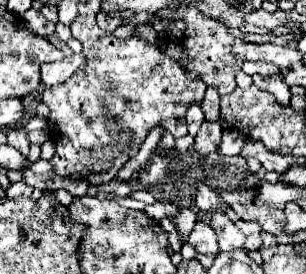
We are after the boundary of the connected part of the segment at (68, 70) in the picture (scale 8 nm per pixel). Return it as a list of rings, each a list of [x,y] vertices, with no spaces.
[[[76,53],[70,59],[66,57],[62,61],[44,63],[42,65],[42,83],[44,85],[58,85],[58,83],[66,81],[74,71],[82,69],[84,63],[86,63],[86,57],[82,53]]]

